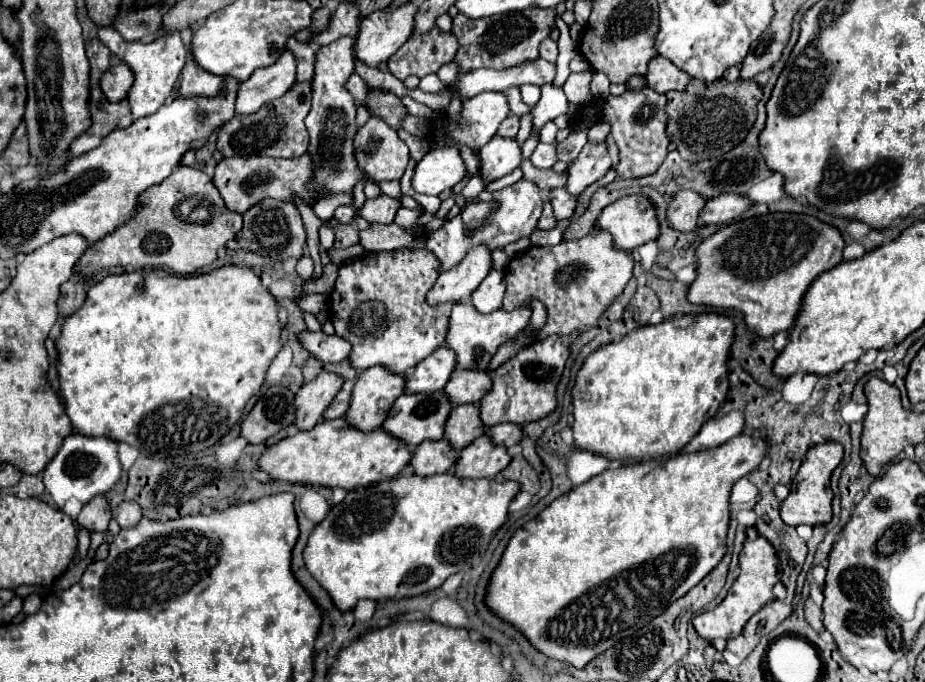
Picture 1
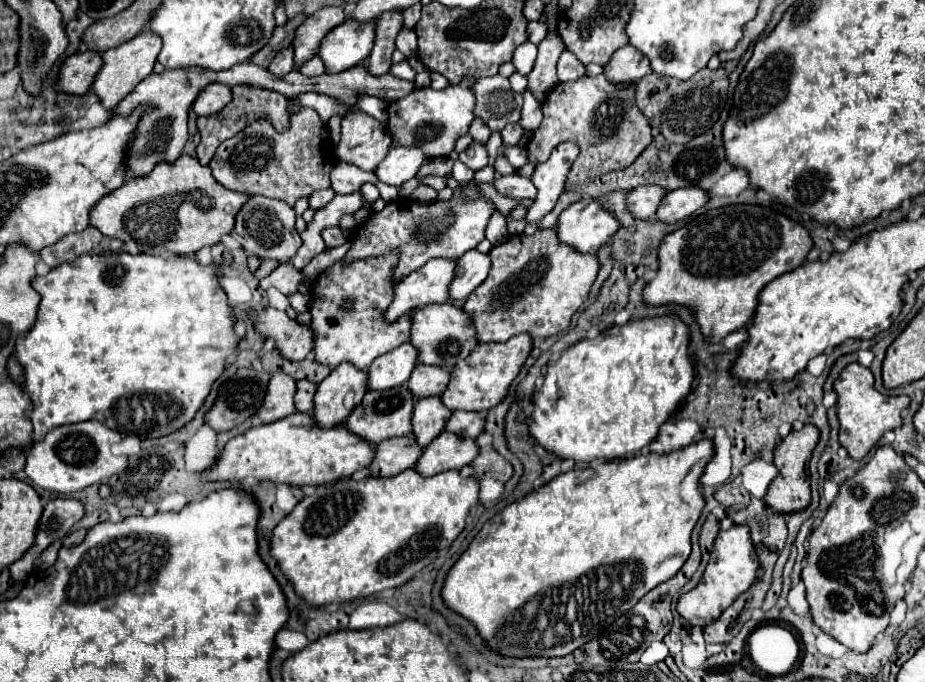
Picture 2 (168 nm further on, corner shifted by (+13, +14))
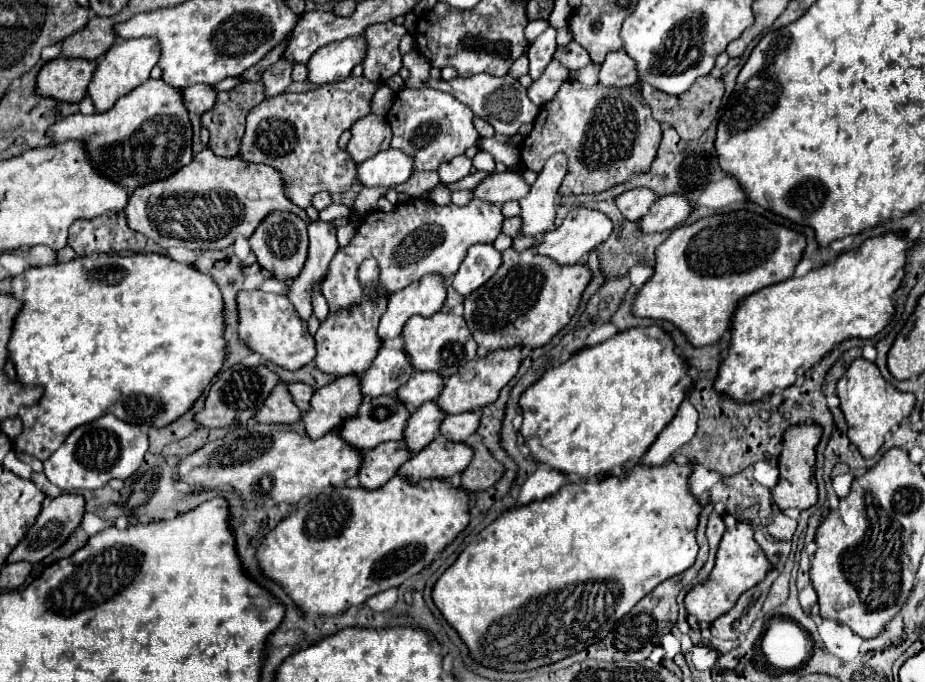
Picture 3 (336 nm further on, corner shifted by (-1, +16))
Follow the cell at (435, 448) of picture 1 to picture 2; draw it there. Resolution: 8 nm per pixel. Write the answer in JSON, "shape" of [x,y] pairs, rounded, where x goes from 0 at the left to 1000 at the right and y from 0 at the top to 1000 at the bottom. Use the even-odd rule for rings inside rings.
{"shape":[[[445,636],[413,645],[406,651],[404,674],[398,683],[400,698],[409,698],[409,701],[428,698],[439,686],[445,686],[454,672],[454,666],[456,657],[448,648]]]}

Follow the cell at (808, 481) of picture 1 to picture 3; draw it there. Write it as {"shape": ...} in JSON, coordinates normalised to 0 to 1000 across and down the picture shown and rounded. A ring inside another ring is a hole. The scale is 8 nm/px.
{"shape":[[[884,622],[854,625],[848,633],[848,657],[845,657],[845,666],[843,666],[843,674],[841,674],[843,704],[835,716],[835,733],[839,736],[839,742],[843,748],[852,748],[852,745],[871,748],[871,745],[882,739],[882,733],[884,733],[884,710],[882,710],[878,686],[882,680],[882,654],[886,648],[886,639],[889,639],[889,628]]]}

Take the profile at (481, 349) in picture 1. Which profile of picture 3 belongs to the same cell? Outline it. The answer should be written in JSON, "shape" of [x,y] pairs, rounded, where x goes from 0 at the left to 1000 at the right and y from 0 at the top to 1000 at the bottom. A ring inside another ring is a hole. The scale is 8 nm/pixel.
{"shape":[[[476,455],[469,463],[445,463],[439,472],[435,490],[439,496],[437,513],[441,516],[450,543],[467,543],[480,554],[486,554],[497,537],[515,525],[515,504],[510,501],[506,475],[502,475],[502,463],[493,463],[484,455]]]}

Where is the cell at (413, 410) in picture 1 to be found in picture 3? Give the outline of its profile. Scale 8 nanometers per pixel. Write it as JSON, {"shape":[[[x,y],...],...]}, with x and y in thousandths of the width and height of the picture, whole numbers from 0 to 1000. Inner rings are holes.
{"shape":[[[426,578],[394,587],[387,604],[370,622],[368,639],[389,660],[404,657],[419,645],[435,645],[445,604]]]}

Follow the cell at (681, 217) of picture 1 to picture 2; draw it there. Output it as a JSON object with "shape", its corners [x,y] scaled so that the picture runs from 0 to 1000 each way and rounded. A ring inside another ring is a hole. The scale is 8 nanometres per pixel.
{"shape":[[[690,273],[677,284],[677,308],[692,323],[701,323],[707,308],[711,308],[711,296],[716,293],[720,279],[711,279],[711,273]]]}

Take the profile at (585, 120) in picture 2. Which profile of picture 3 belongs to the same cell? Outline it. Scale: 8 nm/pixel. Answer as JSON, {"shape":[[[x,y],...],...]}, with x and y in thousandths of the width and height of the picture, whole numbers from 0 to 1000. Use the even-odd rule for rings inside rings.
{"shape":[[[612,117],[605,135],[586,155],[562,226],[569,246],[584,252],[597,226],[610,223],[614,229],[614,255],[605,284],[644,284],[677,267],[690,252],[698,252],[709,232],[714,205],[714,179],[705,173],[690,126],[657,129],[649,120],[631,126],[625,117]]]}

